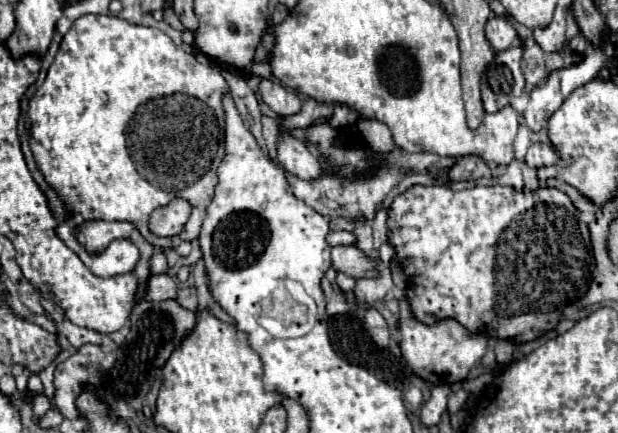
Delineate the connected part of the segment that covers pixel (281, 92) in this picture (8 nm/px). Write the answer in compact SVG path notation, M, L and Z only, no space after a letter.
M262 78L260 80L260 94L262 94L262 100L276 112L276 114L282 114L282 116L288 116L288 114L296 114L300 112L300 98L296 92L288 92L282 84L278 82L272 82L272 80L266 80Z

